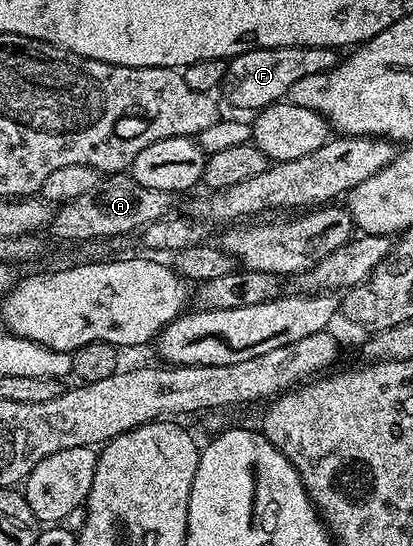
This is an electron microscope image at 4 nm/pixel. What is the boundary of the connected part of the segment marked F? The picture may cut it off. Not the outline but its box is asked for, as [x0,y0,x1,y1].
[223,47,338,111]

